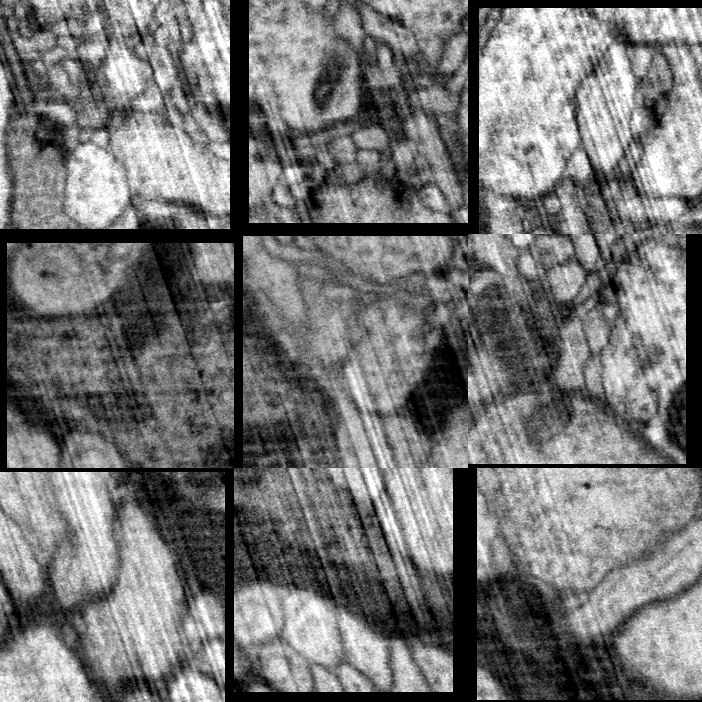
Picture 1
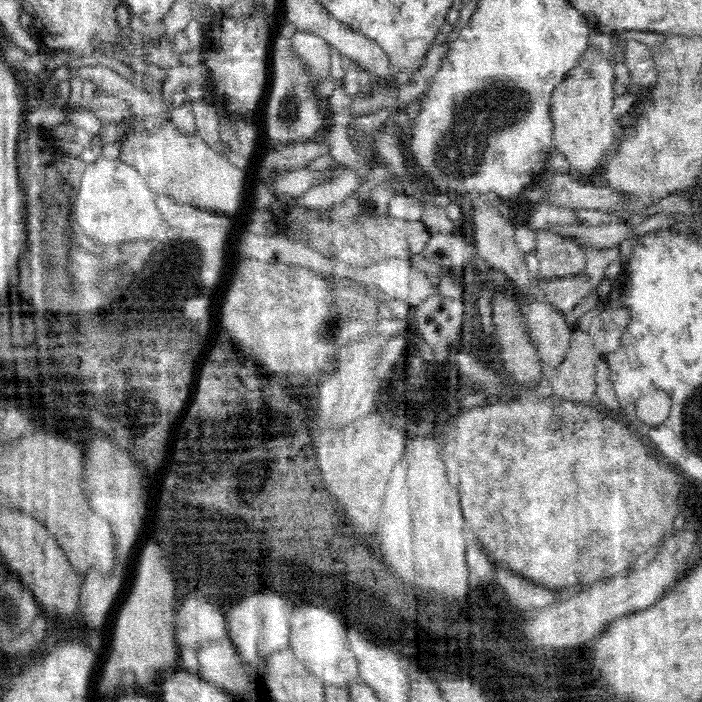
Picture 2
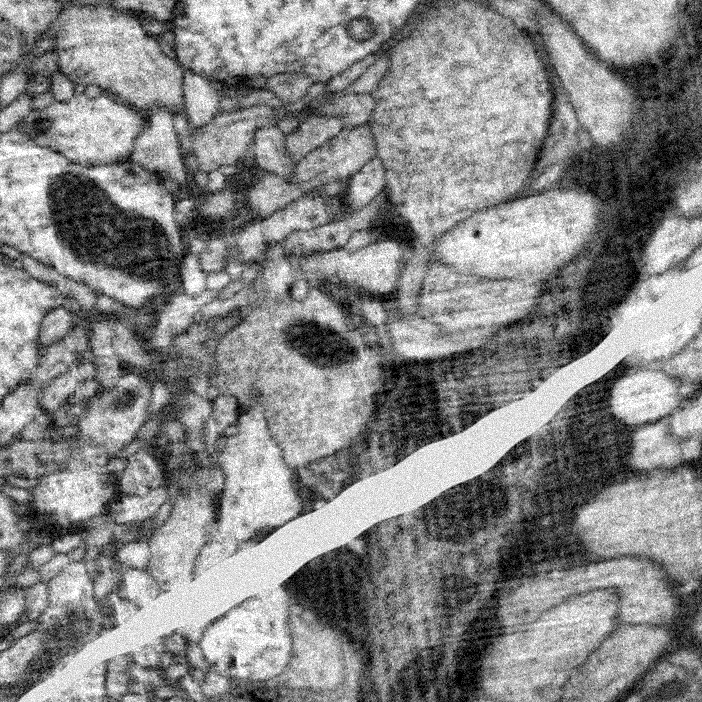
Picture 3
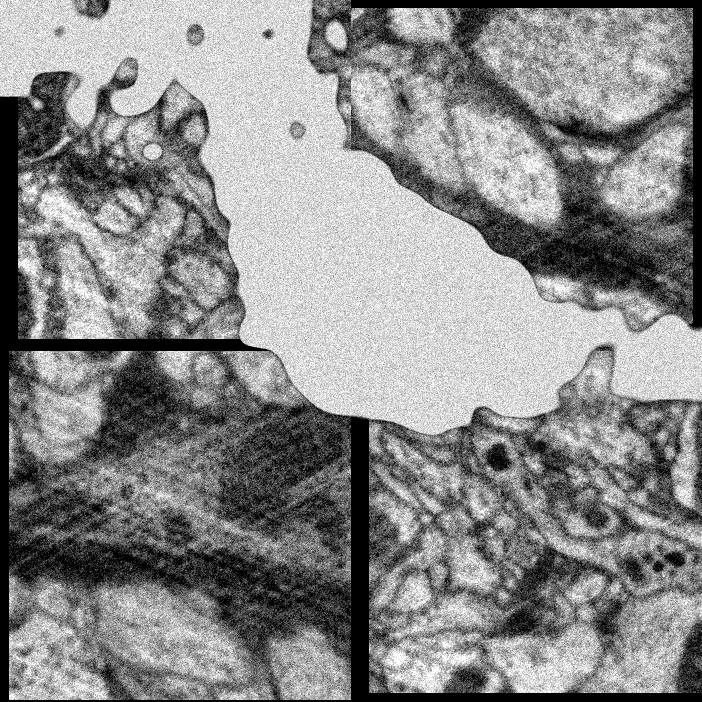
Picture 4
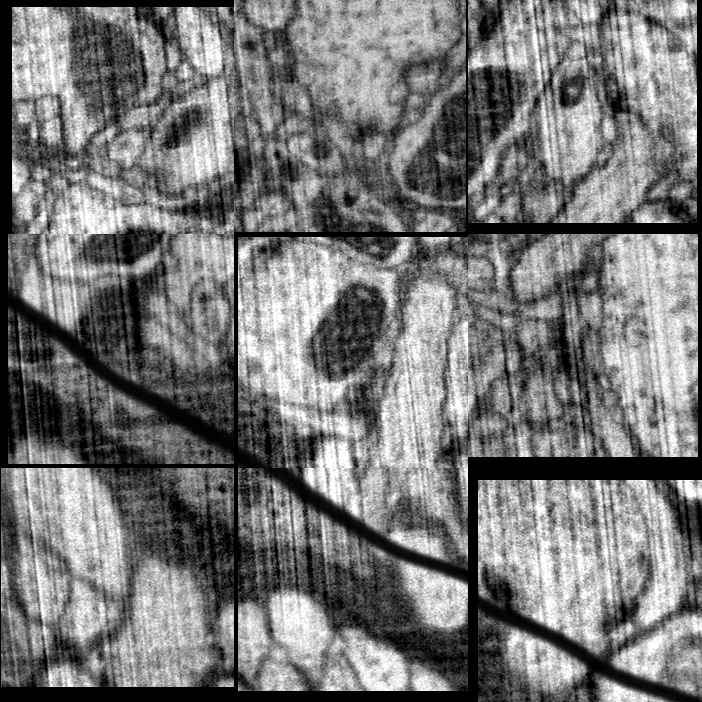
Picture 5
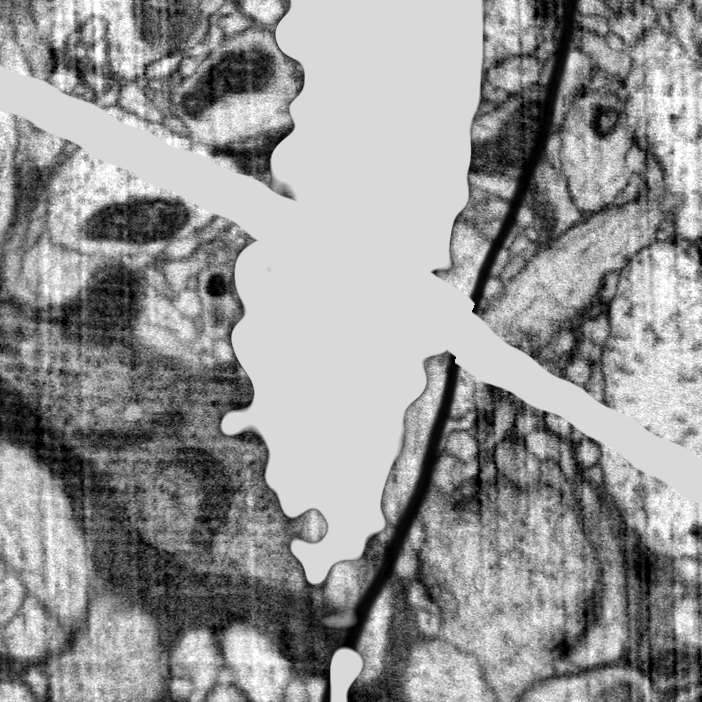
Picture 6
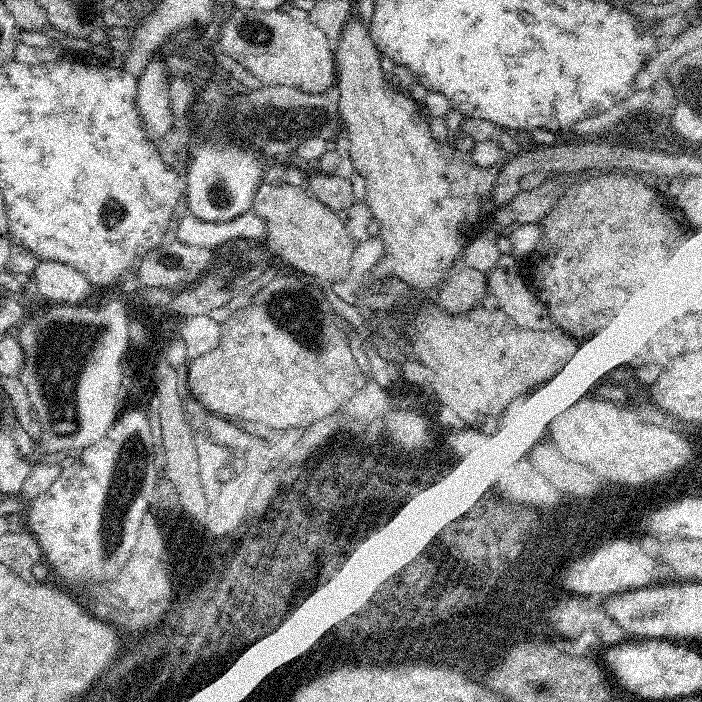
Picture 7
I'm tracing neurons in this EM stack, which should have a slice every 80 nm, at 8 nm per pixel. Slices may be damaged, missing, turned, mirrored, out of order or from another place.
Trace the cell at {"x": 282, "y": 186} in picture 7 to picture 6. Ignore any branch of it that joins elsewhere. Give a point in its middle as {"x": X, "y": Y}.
{"x": 403, "y": 493}

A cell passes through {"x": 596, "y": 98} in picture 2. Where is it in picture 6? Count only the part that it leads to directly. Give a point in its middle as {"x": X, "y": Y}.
{"x": 594, "y": 141}

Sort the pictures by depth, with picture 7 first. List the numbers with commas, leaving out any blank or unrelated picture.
7, 6, 5, 4, 3, 2, 1

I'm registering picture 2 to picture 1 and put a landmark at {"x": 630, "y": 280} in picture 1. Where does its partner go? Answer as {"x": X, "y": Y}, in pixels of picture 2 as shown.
{"x": 644, "y": 283}

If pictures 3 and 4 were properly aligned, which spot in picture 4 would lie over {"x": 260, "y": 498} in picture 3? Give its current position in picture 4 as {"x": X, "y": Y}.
{"x": 540, "y": 671}

